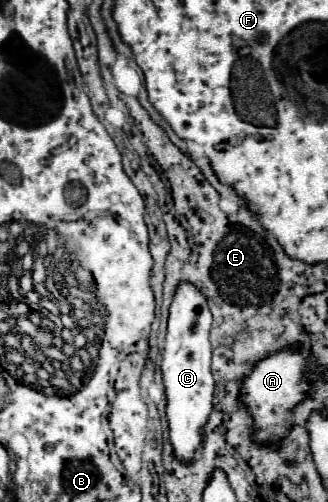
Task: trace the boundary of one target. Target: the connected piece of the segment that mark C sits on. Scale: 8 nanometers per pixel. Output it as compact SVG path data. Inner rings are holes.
M182 280L176 286L170 316L166 346L162 354L162 376L166 386L166 416L170 422L170 442L174 446L176 458L188 462L202 446L202 426L212 412L212 394L214 394L214 376L210 372L212 362L212 344L210 344L210 326L212 314L208 300L200 288Z

